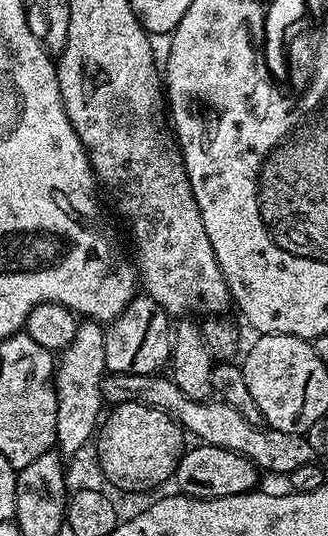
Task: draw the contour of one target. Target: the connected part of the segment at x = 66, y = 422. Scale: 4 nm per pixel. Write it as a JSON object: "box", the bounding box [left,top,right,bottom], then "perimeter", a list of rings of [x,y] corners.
{"box":[54,320,106,456],"perimeter":[[[84,320],[74,332],[74,340],[65,350],[59,351],[54,366],[54,389],[58,400],[56,446],[59,453],[71,456],[93,441],[102,418],[100,406],[105,405],[100,385],[106,377],[106,340],[104,326],[96,320]]]}

